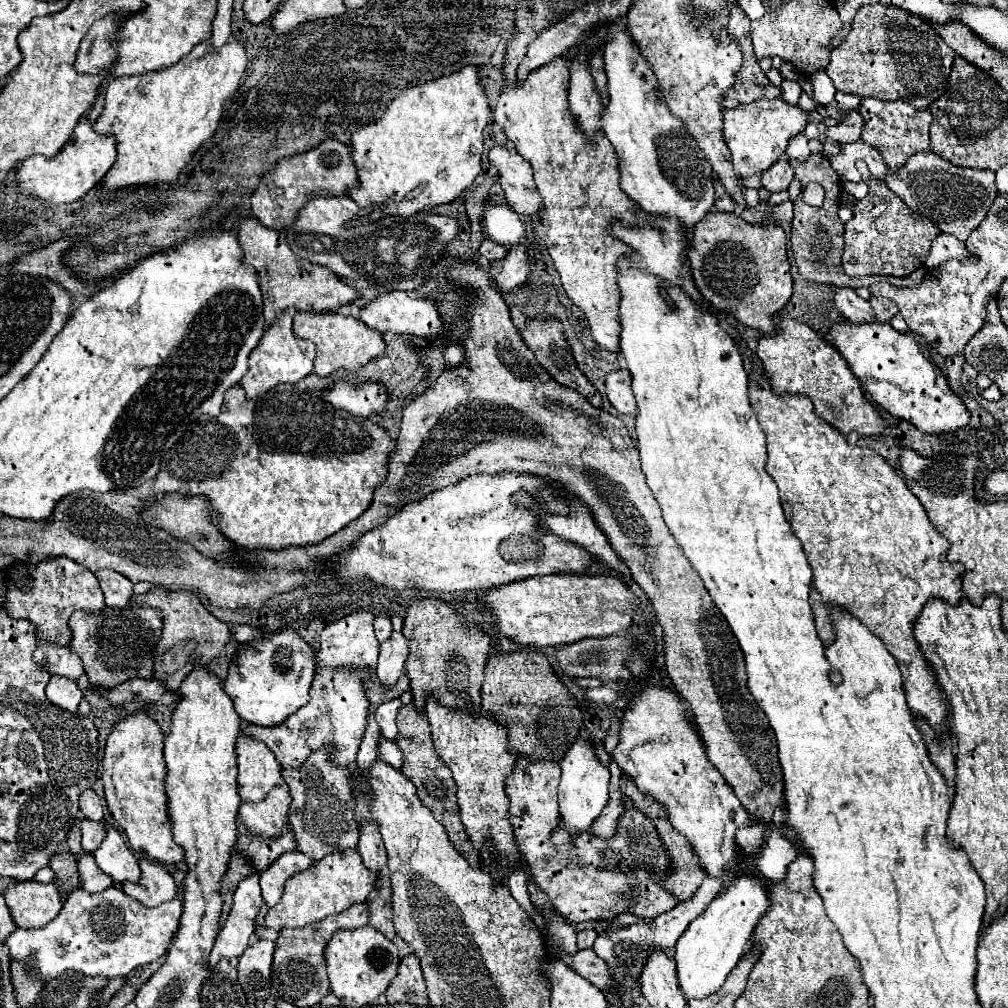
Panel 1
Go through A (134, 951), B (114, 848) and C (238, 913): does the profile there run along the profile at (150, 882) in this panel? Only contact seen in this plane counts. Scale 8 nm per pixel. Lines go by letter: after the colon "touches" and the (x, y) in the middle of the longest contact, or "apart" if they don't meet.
A: touches (140, 901)
B: touches (138, 878)
C: apart

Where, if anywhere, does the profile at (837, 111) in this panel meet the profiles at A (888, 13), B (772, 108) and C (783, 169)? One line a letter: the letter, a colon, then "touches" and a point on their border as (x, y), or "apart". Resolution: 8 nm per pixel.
A: touches (850, 93)
B: apart
C: apart

